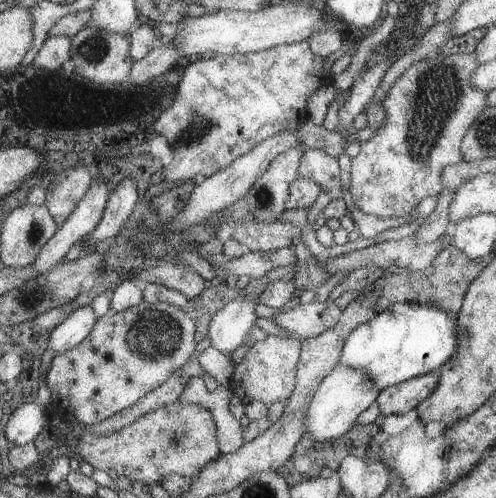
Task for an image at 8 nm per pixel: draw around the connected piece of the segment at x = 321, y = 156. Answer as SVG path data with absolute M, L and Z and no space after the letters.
M306 149L299 166L300 178L313 180L331 200L343 198L338 159L320 149Z

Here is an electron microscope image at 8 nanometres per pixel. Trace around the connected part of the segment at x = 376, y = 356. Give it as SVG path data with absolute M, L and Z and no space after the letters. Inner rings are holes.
M395 303L350 333L343 346L339 364L360 369L380 390L386 389L402 381L438 371L458 352L460 329L457 316L449 315L443 308L432 303Z

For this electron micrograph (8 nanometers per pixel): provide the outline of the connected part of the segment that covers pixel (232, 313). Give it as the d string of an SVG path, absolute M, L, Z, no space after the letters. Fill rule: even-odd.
M238 297L214 314L207 333L211 346L229 355L242 346L257 318L254 310L256 304L256 301Z

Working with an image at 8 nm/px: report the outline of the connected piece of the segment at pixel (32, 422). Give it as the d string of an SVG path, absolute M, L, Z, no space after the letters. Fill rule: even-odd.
M36 402L24 403L10 414L5 434L12 446L32 443L49 421Z

